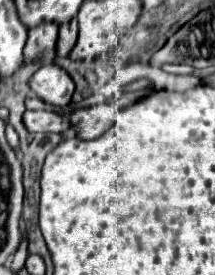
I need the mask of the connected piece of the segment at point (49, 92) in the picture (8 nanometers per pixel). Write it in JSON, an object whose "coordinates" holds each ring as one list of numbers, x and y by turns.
{"coordinates":[[50,63,50,65,42,65,34,73,34,77,30,79,30,87,42,101,56,107,64,107,72,99,74,81,62,67]]}

